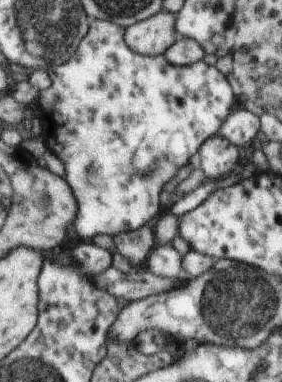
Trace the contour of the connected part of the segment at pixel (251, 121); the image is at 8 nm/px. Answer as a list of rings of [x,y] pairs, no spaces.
[[[241,106],[236,108],[225,122],[222,122],[221,130],[218,130],[217,135],[226,138],[226,142],[240,148],[255,139],[260,131],[259,117]]]

